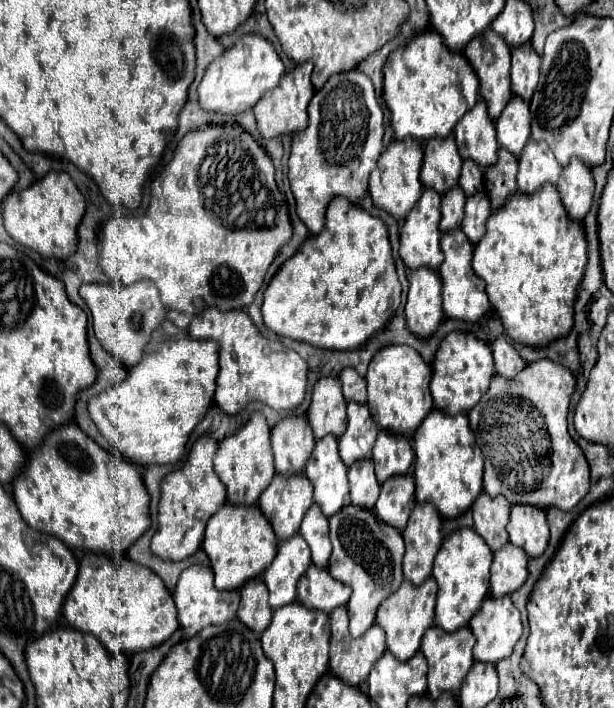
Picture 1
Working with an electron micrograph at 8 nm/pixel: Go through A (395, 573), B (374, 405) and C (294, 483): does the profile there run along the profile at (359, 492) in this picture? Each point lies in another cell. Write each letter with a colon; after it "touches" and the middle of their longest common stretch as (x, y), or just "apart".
A: touches (361, 506)
B: apart
C: apart

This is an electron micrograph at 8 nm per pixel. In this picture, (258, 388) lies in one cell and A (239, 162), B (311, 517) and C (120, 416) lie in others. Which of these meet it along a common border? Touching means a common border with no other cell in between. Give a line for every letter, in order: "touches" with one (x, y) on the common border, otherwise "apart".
A: touches (217, 308)
B: apart
C: touches (218, 357)

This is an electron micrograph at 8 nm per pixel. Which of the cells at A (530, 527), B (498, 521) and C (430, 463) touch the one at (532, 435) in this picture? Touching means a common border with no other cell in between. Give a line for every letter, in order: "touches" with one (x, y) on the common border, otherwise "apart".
A: touches (529, 504)
B: touches (497, 495)
C: touches (477, 447)

